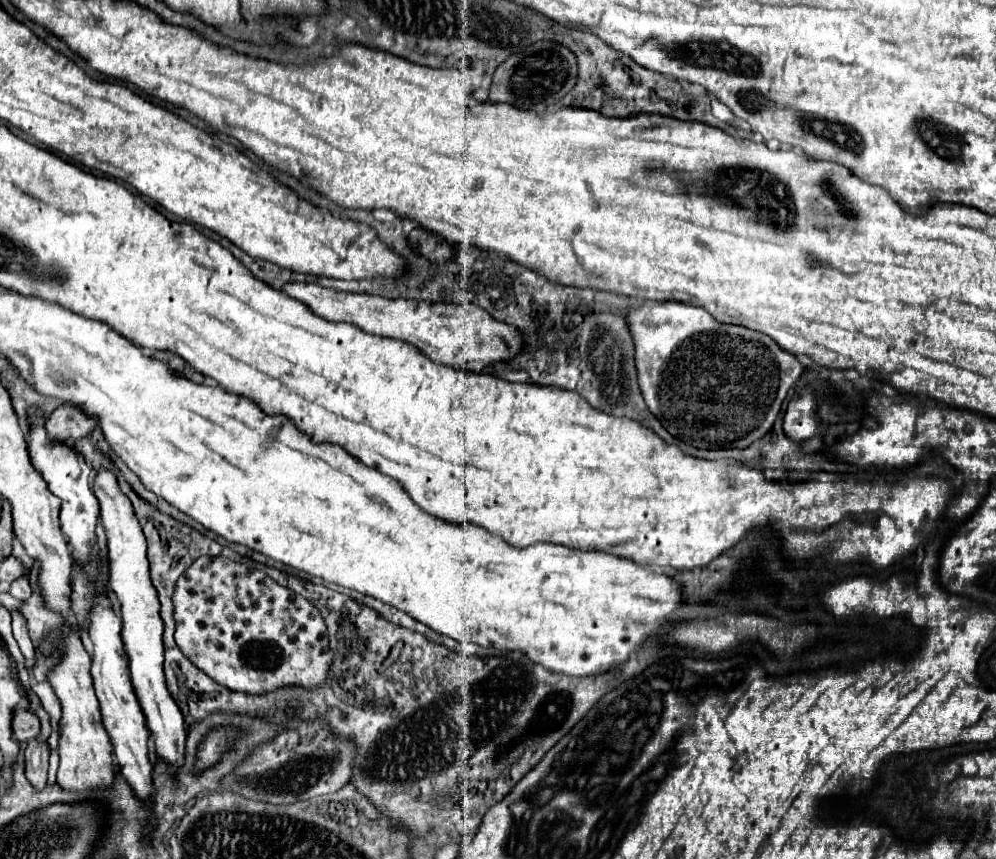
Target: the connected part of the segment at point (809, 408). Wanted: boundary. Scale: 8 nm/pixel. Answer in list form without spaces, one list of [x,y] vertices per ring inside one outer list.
[[[812,393],[794,395],[784,413],[784,435],[790,441],[806,441],[816,435],[820,417],[816,413],[816,399]]]

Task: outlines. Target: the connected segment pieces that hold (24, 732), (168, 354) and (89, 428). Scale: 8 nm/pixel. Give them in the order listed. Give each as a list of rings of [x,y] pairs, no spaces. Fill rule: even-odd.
[[[16,709],[14,711],[14,737],[16,741],[32,741],[40,733],[40,721],[36,715],[32,715],[26,709]]]
[[[154,351],[150,357],[166,363],[168,369],[170,369],[174,375],[186,377],[186,379],[190,379],[190,381],[194,381],[194,383],[202,383],[202,381],[204,381],[204,375],[202,375],[202,373],[198,373],[194,367],[190,367],[182,357],[178,357],[178,355],[172,353],[172,351]]]
[[[60,405],[48,419],[46,419],[46,431],[52,439],[62,443],[74,443],[76,439],[86,437],[94,431],[98,419],[88,417],[88,413],[82,413],[82,409],[74,405]]]

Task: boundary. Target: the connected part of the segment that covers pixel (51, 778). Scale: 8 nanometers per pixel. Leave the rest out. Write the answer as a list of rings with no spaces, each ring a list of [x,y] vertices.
[[[53,750],[50,752],[49,757],[49,767],[48,767],[48,778],[47,783],[49,785],[54,785],[56,783],[56,775],[59,767],[59,754],[58,750]]]

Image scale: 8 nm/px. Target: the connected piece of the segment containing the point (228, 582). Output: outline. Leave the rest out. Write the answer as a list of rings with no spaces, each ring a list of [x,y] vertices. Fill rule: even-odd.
[[[222,555],[200,557],[176,581],[172,601],[176,619],[174,639],[178,649],[186,659],[192,661],[192,665],[196,665],[222,687],[240,693],[262,695],[280,687],[318,689],[328,681],[334,651],[328,645],[328,633],[322,615],[318,609],[314,609],[314,605],[310,605],[310,601],[278,585],[266,573]]]

